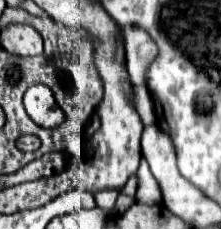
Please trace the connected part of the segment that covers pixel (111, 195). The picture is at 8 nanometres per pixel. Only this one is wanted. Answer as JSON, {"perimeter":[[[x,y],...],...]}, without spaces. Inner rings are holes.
{"perimeter":[[[103,190],[95,194],[95,202],[99,208],[110,211],[114,208],[118,194],[116,190]]]}

